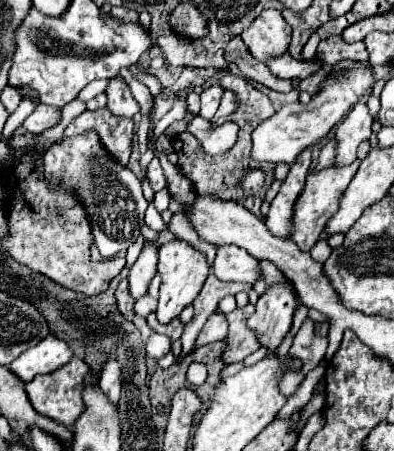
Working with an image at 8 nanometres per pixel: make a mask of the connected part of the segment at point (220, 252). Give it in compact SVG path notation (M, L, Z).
M225 245L217 249L213 261L213 275L221 281L245 281L255 283L259 275L257 259L245 253L245 249L237 245Z

